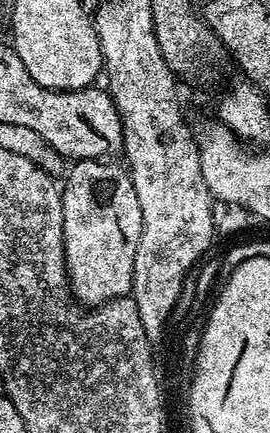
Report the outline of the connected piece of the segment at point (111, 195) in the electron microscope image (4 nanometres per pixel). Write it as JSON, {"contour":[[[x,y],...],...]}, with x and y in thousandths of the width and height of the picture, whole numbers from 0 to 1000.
{"contour":[[[285,367],[230,423],[230,538],[252,658],[278,697],[326,714],[374,709],[415,691],[463,688],[485,674],[496,584],[511,584],[511,557],[526,547],[526,483],[511,473],[511,446],[496,446],[489,406],[456,383],[444,388],[415,374]]]}

